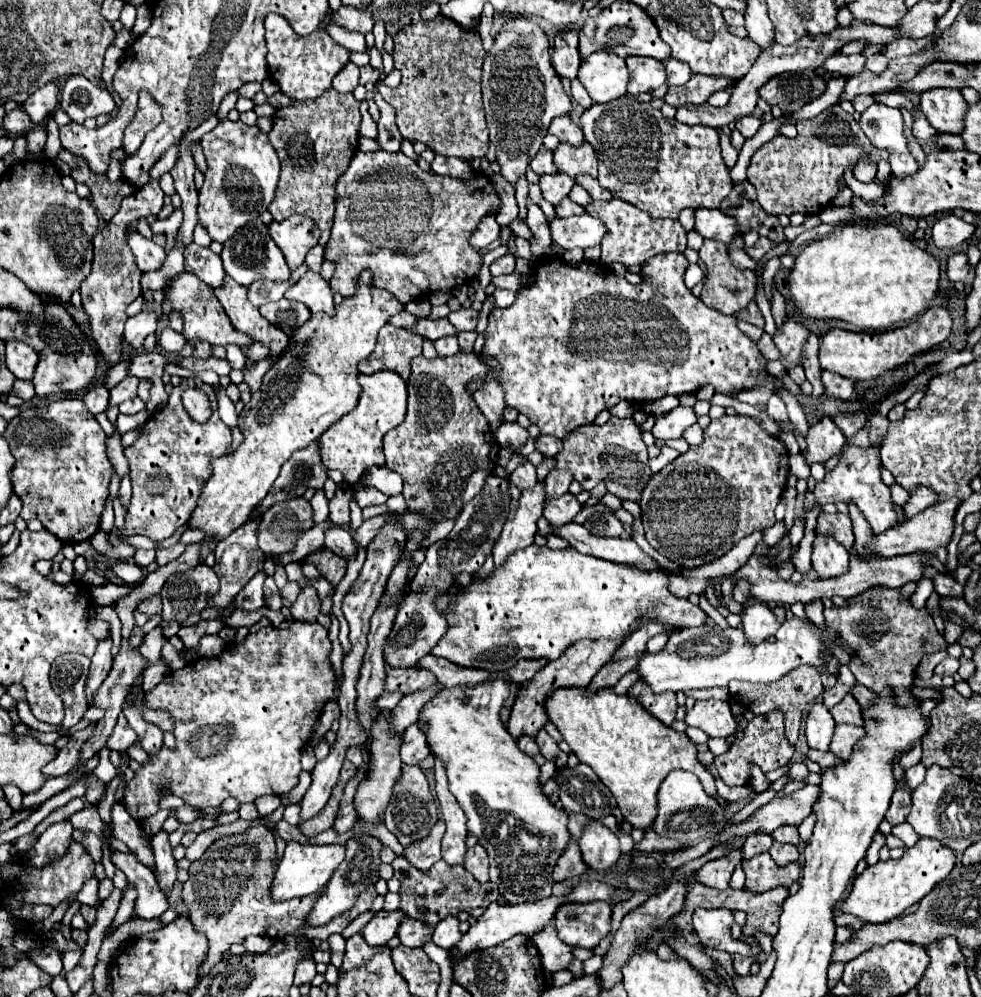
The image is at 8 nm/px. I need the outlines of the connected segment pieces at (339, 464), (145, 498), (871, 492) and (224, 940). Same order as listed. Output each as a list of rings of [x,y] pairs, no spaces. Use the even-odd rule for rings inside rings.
[[[378,371],[374,375],[360,375],[362,397],[354,411],[344,415],[340,423],[334,423],[322,437],[320,437],[320,455],[328,469],[338,469],[344,475],[348,485],[356,483],[364,471],[370,467],[384,467],[384,453],[382,453],[382,437],[398,427],[406,415],[406,383],[394,371]]]
[[[182,379],[182,383],[174,387],[172,395],[168,397],[166,407],[150,415],[140,439],[124,449],[124,455],[130,461],[130,479],[132,479],[130,513],[126,517],[124,531],[112,533],[114,551],[101,554],[111,560],[125,561],[133,558],[136,548],[129,544],[118,543],[116,539],[118,533],[146,535],[152,541],[162,541],[174,535],[174,531],[188,521],[188,515],[192,515],[192,507],[196,507],[196,495],[200,495],[200,487],[204,485],[204,479],[208,479],[210,475],[210,459],[224,455],[230,445],[232,445],[232,433],[230,427],[224,425],[218,417],[216,395],[212,387],[202,381]],[[186,389],[200,389],[208,395],[212,417],[206,423],[196,423],[186,413],[182,405],[182,393]]]
[[[876,411],[870,415],[870,423],[872,423],[872,431],[870,431],[870,447],[860,449],[860,447],[848,447],[840,459],[840,463],[826,473],[826,477],[816,483],[814,487],[814,495],[816,501],[820,505],[826,503],[838,503],[838,501],[854,501],[858,505],[858,509],[864,513],[864,517],[868,519],[874,535],[886,531],[888,527],[896,525],[896,515],[892,509],[892,499],[890,499],[890,489],[882,483],[880,479],[880,461],[878,461],[878,449],[874,449],[880,443],[880,437],[886,433],[888,429],[888,419],[876,415]]]
[[[252,825],[246,833],[224,837],[212,843],[200,859],[190,865],[190,879],[184,883],[182,899],[188,907],[194,929],[208,939],[208,955],[198,971],[198,979],[220,963],[232,943],[242,943],[248,935],[268,935],[282,939],[288,931],[296,931],[304,923],[304,913],[312,907],[316,895],[272,903],[270,885],[274,879],[272,859],[276,855],[274,835],[266,825]]]

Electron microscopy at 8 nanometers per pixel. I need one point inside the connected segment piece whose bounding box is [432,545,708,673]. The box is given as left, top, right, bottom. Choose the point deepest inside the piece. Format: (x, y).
(542, 601)

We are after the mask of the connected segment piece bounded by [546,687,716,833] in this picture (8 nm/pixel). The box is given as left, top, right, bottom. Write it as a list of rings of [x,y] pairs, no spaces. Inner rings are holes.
[[[582,687],[560,689],[548,697],[546,711],[580,763],[590,765],[612,791],[624,819],[632,827],[644,833],[652,829],[658,809],[658,787],[672,769],[692,771],[704,785],[704,791],[716,797],[714,777],[696,759],[696,743],[692,743],[686,733],[678,733],[652,719],[652,715],[648,715],[640,703],[632,703],[628,695],[616,695],[612,689],[598,693],[588,693]]]

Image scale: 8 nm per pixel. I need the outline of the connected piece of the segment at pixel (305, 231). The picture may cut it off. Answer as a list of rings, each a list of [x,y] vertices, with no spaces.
[[[292,215],[280,223],[272,221],[268,229],[270,229],[270,237],[282,249],[288,267],[292,271],[304,263],[306,253],[320,239],[320,229],[306,215]]]

